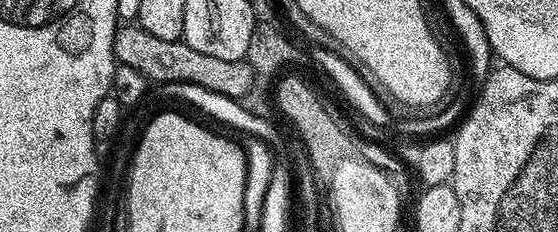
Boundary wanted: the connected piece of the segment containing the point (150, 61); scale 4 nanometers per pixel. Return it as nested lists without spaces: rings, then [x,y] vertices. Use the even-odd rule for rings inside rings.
[[[136,26],[118,27],[113,39],[113,59],[117,64],[131,66],[131,70],[139,70],[154,85],[189,83],[240,102],[255,88],[255,73],[245,60],[226,62],[223,58],[214,58],[212,54],[202,54],[199,50],[194,50],[185,44],[184,39],[166,42],[165,39],[155,38],[155,34],[147,34],[147,30]]]

